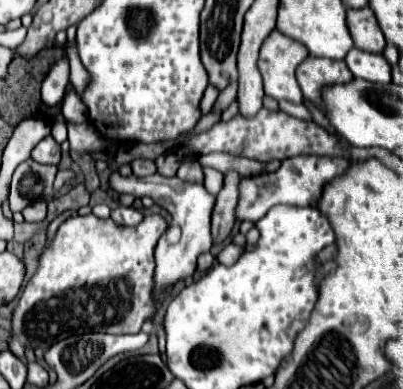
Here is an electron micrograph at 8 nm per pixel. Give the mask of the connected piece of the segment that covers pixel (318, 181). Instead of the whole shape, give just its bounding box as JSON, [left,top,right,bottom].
[235,155,349,223]

